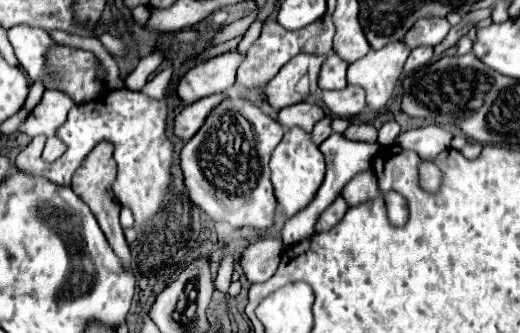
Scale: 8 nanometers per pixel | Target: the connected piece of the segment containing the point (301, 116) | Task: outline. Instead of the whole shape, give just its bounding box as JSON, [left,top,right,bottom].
[278,102,324,132]

